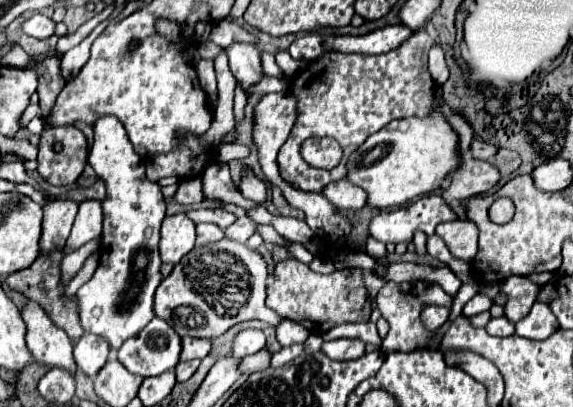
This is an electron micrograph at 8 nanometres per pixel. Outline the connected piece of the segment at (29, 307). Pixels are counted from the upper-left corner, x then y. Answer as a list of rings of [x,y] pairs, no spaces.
[[[26,301],[22,307],[22,319],[28,327],[26,343],[34,359],[44,367],[66,367],[68,371],[76,371],[76,363],[72,359],[72,339],[54,325],[48,313],[34,301]]]

